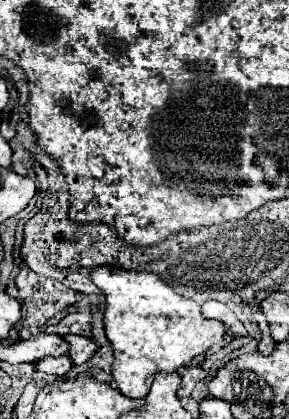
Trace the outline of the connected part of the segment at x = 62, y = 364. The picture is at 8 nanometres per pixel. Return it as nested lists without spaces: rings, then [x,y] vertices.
[[[62,356],[62,358],[46,358],[46,360],[40,360],[36,362],[36,368],[40,372],[46,372],[46,374],[54,374],[54,376],[64,376],[70,368],[72,368],[72,360],[68,356]]]

